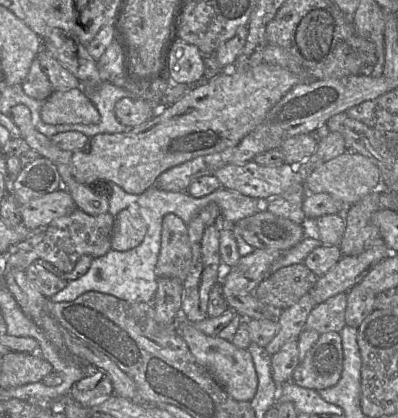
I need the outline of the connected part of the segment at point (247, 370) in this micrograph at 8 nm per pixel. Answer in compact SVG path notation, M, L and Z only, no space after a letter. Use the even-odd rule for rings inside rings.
M181 314L174 324L177 333L188 345L196 360L207 368L223 389L237 401L251 402L258 388L258 377L251 354L219 337L210 337L197 330Z

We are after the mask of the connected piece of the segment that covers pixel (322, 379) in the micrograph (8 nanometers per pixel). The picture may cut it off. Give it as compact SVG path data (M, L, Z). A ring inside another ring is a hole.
M338 332L320 334L293 372L291 382L315 391L333 387L341 377L343 349Z

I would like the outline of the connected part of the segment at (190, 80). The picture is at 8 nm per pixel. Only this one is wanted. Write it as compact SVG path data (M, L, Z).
M177 41L169 56L168 77L172 83L193 85L204 76L204 55L195 45Z

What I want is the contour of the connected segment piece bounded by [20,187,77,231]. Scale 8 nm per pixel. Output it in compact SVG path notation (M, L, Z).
M61 187L21 205L20 213L22 223L33 231L45 229L53 220L66 216L75 209L77 206L71 194L67 189Z

